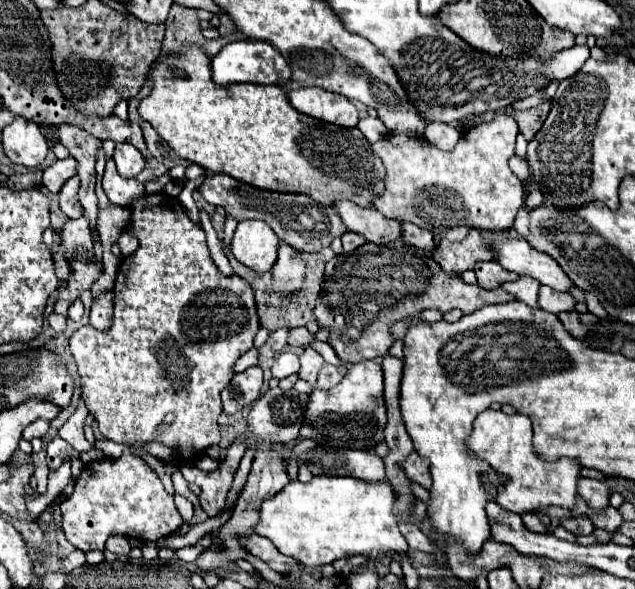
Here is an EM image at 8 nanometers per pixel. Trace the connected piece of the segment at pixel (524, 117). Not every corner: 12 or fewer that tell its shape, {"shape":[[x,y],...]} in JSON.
{"shape":[[549,101],[517,111],[509,105],[501,113],[519,123],[521,135],[529,141],[539,131],[551,107]]}

